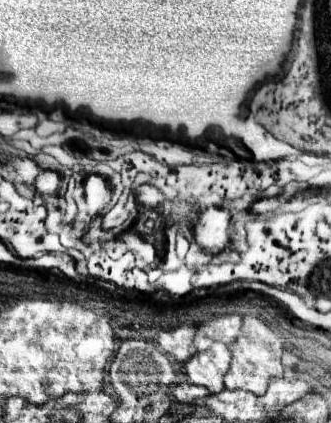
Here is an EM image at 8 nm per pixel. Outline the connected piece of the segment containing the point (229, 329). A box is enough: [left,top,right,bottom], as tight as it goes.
[195,316,241,350]

